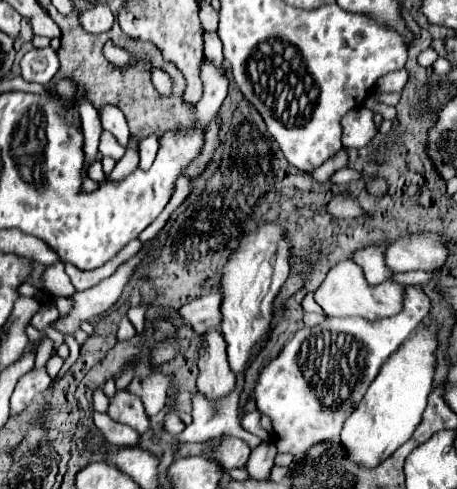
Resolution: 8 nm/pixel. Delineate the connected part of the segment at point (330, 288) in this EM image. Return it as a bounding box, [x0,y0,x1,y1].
[315,259,403,321]

